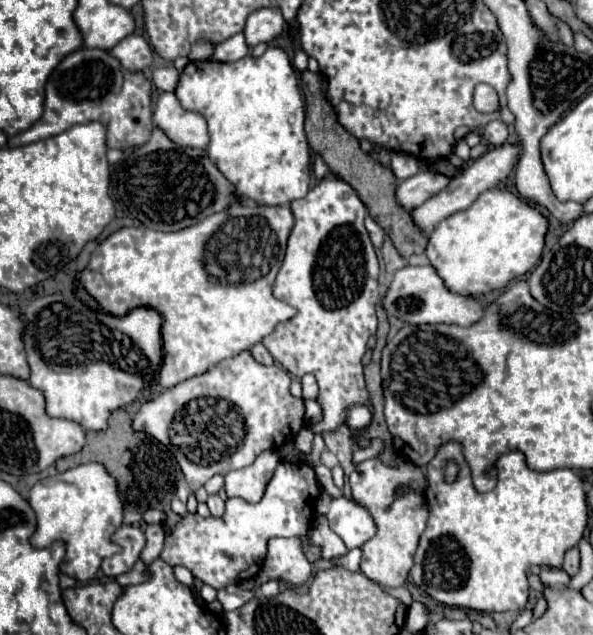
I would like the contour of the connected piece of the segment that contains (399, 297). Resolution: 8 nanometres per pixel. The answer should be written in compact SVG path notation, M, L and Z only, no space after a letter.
M407 265L407 267L399 269L393 275L389 289L383 297L383 309L387 311L387 315L395 315L397 319L411 323L411 325L447 323L447 325L467 327L471 323L479 321L479 313L483 313L483 307L481 307L479 301L451 293L443 285L441 277L435 273L435 269L431 265L423 265L423 267Z

